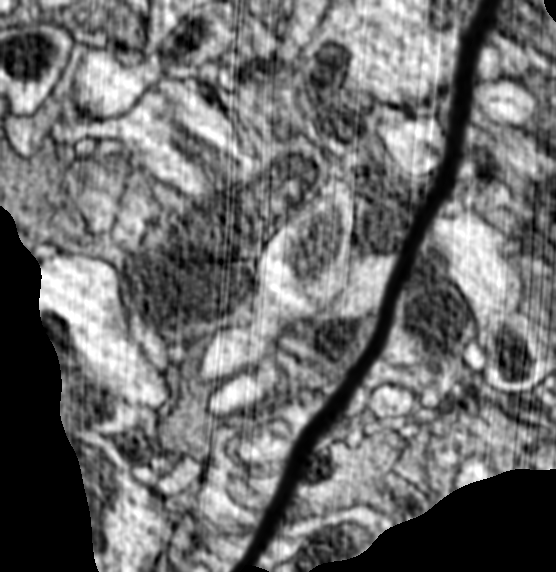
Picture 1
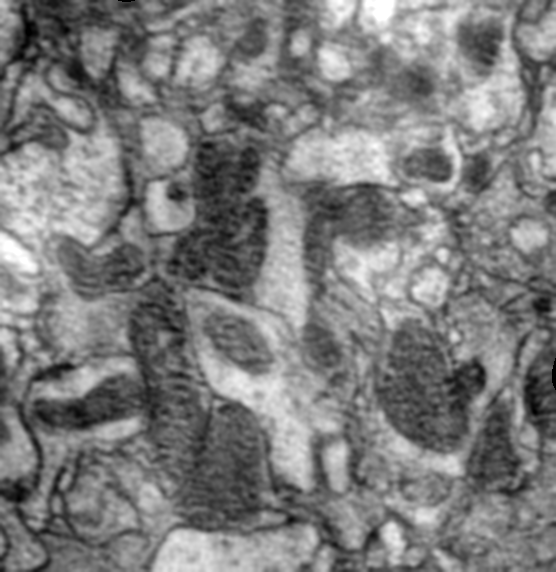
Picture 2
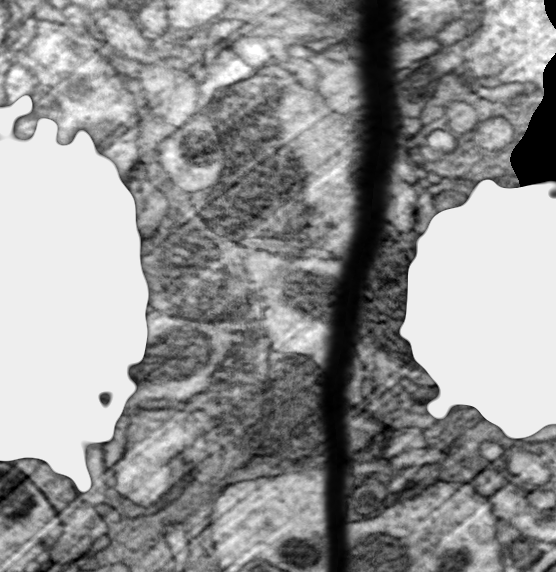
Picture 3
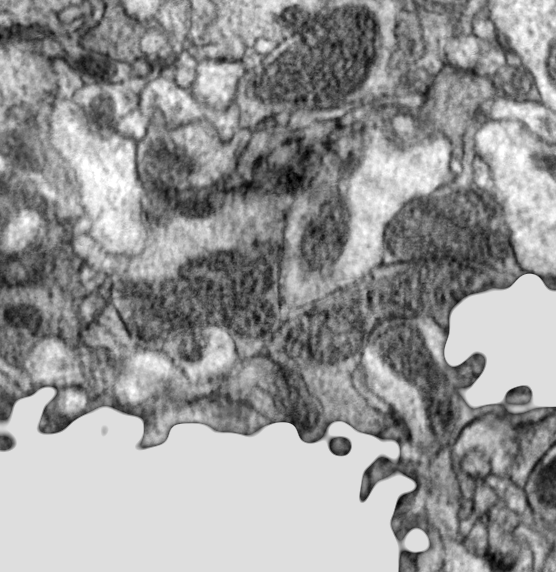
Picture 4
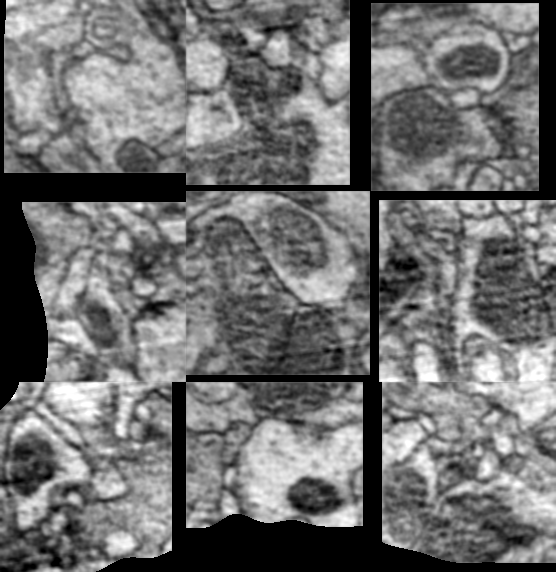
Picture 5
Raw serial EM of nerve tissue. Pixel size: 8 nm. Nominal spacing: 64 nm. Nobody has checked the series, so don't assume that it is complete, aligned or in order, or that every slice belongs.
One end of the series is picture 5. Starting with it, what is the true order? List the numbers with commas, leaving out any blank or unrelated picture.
5, 1, 2, 4, 3

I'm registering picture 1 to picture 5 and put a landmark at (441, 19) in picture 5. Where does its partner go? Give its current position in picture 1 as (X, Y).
(547, 315)

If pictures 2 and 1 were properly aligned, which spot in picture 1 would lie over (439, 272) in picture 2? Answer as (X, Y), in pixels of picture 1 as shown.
(411, 404)

